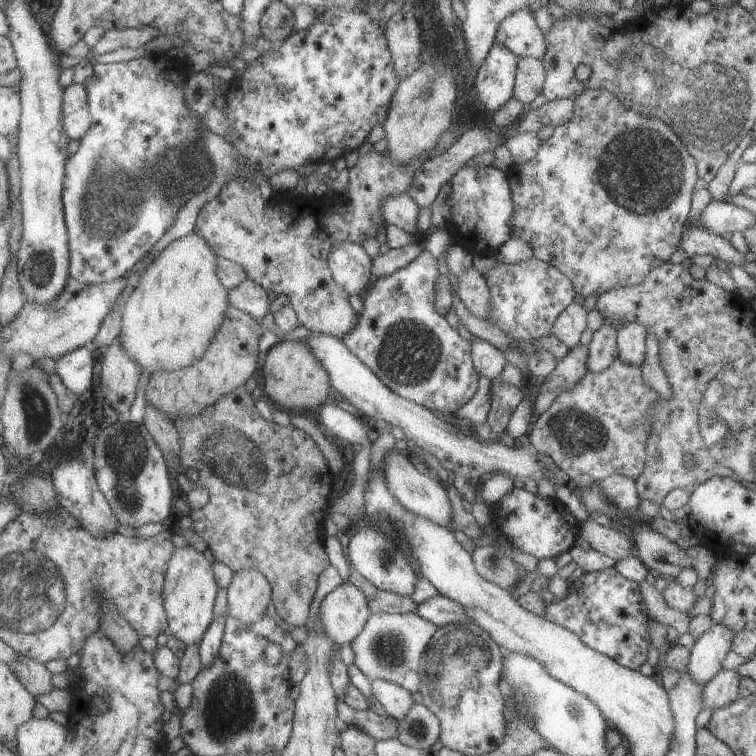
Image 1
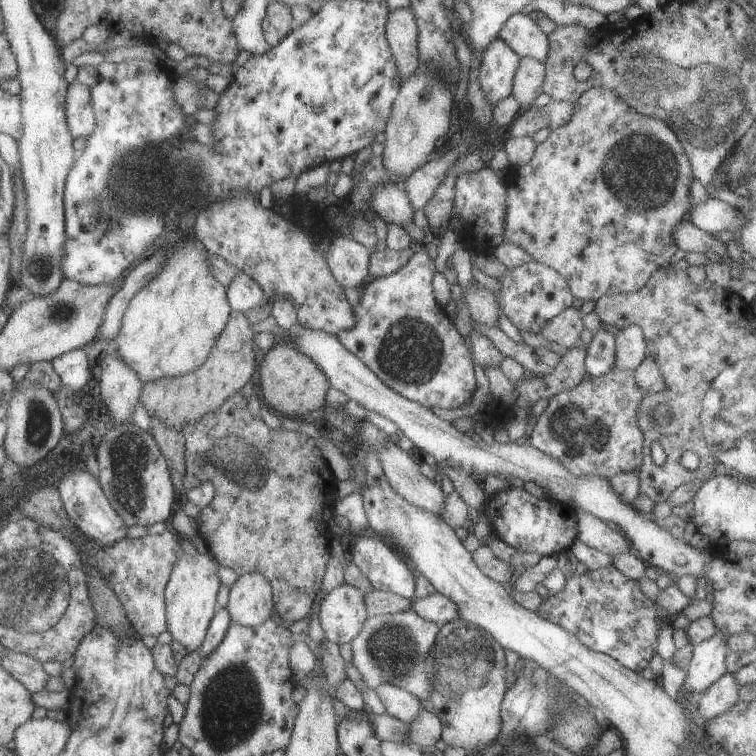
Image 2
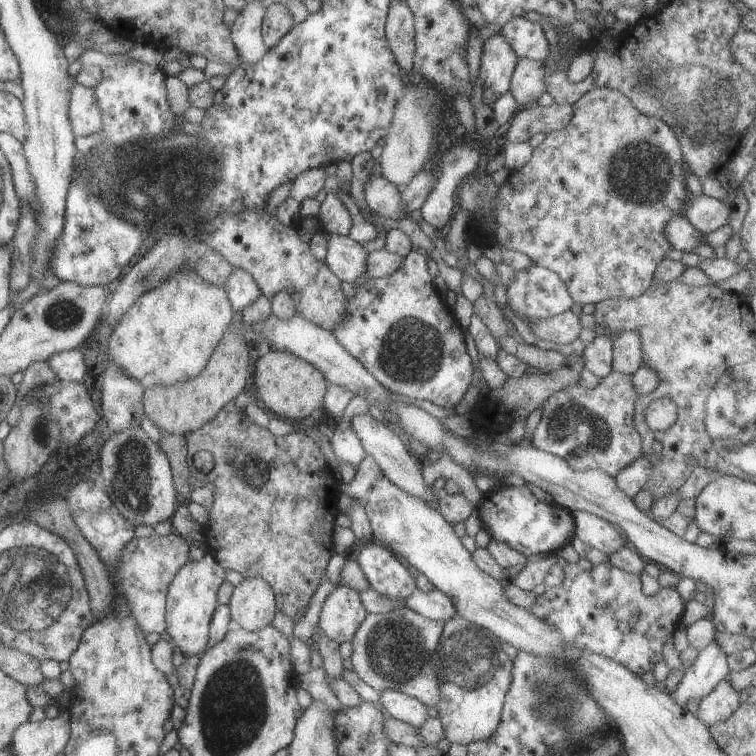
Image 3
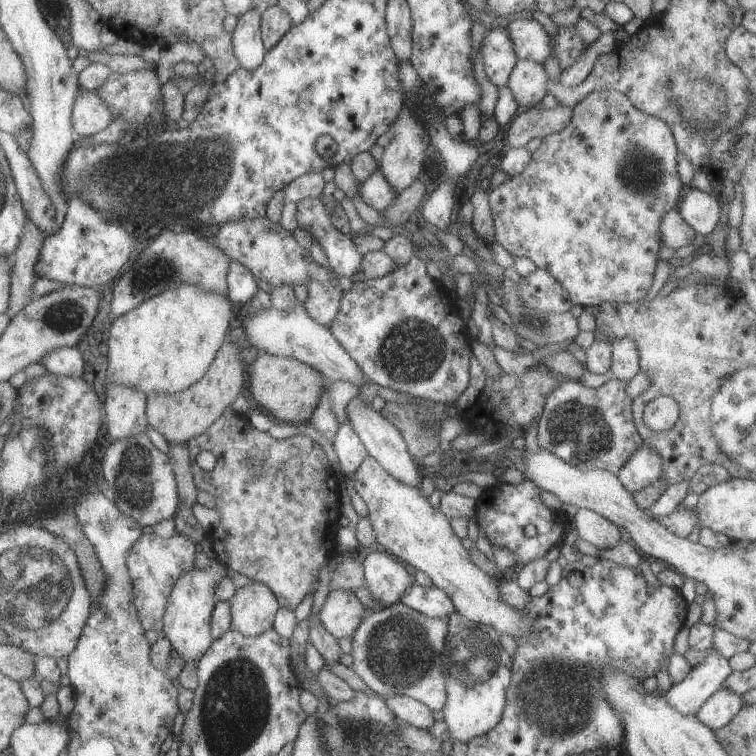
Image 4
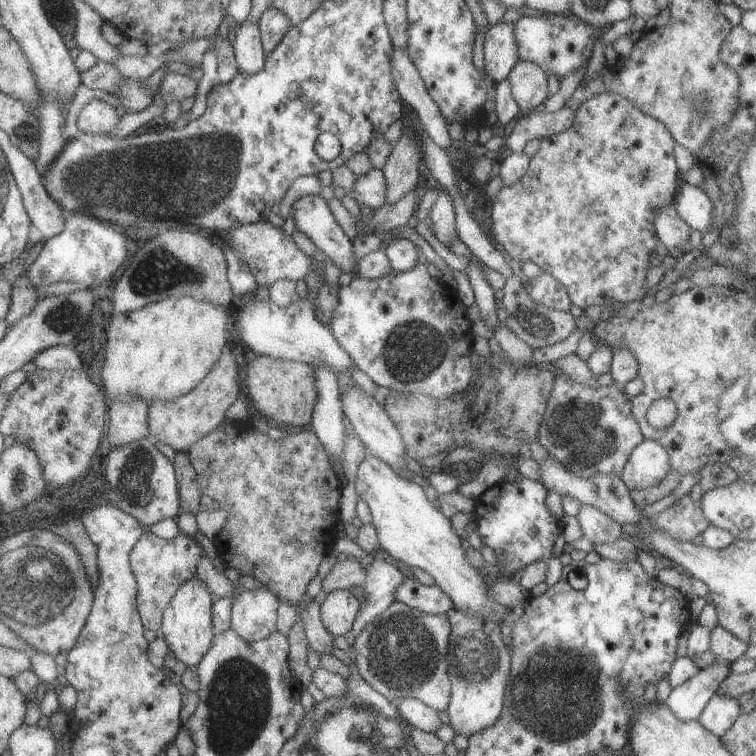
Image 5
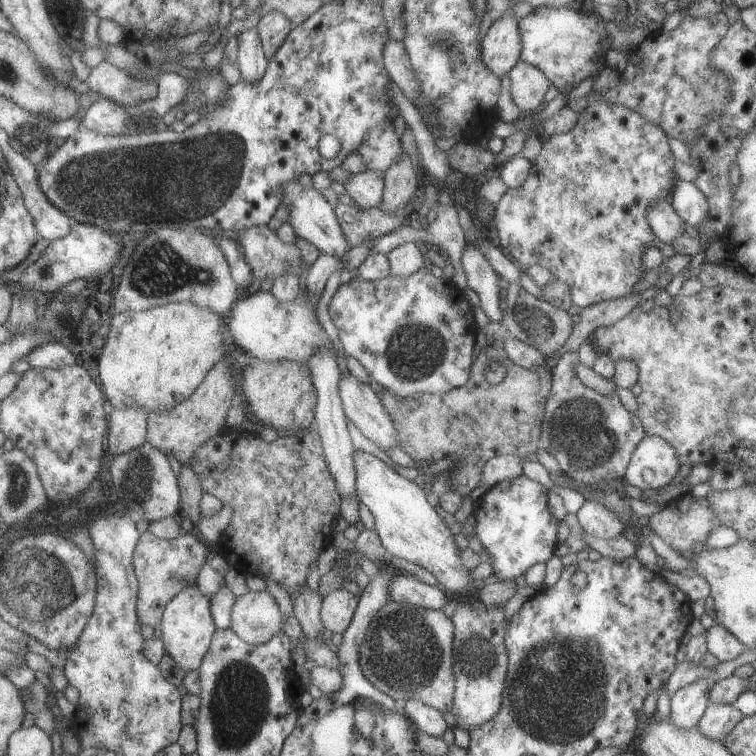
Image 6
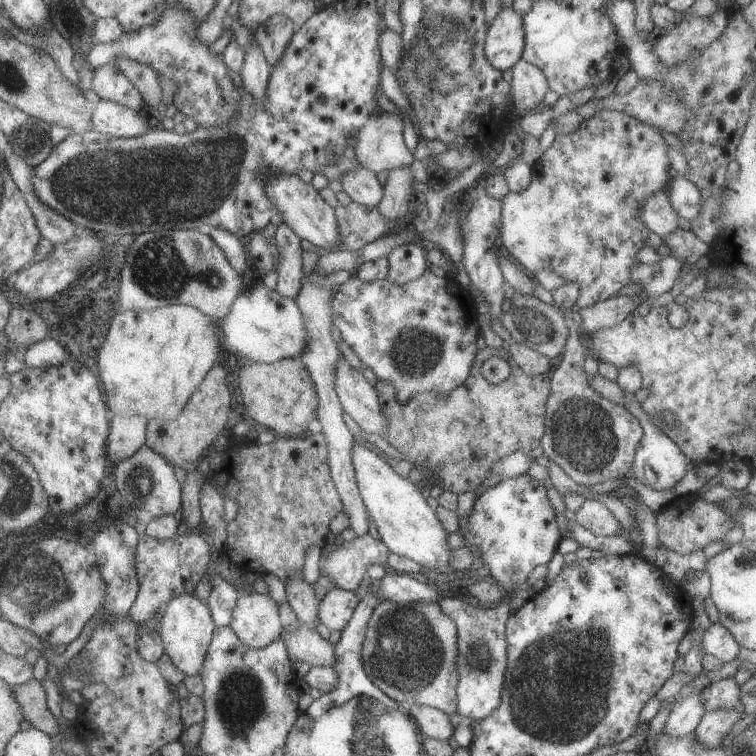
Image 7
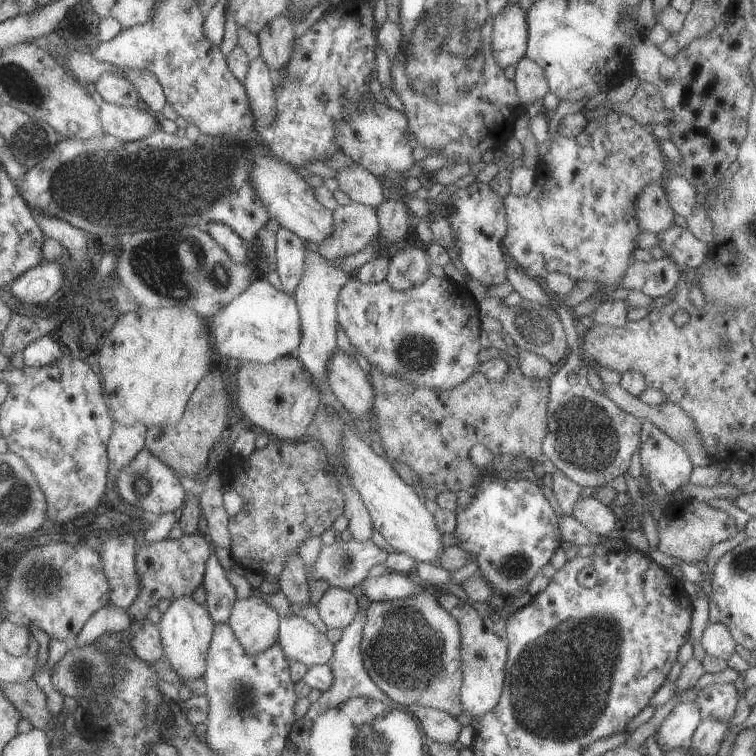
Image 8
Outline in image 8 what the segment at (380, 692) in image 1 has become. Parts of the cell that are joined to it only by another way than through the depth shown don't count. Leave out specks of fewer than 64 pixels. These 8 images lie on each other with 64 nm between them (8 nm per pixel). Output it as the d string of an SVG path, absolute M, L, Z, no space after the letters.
M419 705L412 706L409 711L420 722L427 740L452 745L458 741L458 733L463 727L456 717L431 707Z

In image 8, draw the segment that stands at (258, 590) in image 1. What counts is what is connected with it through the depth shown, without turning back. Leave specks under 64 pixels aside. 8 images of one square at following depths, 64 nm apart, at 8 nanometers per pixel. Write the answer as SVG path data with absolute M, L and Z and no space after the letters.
M252 595L246 600L236 600L229 624L238 641L242 643L243 650L250 656L256 656L260 652L266 652L272 644L277 644L281 617L282 615L272 608L265 598Z

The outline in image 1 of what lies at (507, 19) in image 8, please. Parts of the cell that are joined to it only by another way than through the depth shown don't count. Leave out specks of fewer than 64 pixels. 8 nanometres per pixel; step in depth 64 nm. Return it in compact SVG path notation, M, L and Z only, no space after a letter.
M496 42L473 74L477 98L488 113L493 114L513 97L518 59L506 45Z

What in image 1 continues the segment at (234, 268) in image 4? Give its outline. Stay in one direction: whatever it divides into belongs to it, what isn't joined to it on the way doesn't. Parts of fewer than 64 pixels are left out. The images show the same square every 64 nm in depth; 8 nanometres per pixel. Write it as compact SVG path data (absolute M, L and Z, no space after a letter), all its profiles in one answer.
M246 277L228 293L229 304L260 321L271 304L266 290L252 279Z

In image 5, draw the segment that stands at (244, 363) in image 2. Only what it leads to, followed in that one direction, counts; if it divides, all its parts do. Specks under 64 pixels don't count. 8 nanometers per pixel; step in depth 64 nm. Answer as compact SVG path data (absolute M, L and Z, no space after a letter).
M228 346L210 372L200 381L200 384L188 394L176 400L166 402L157 400L149 404L149 437L154 444L164 442L176 453L188 452L189 448L209 435L227 417L226 410L234 401L242 397L238 391L238 365L235 360L236 346Z

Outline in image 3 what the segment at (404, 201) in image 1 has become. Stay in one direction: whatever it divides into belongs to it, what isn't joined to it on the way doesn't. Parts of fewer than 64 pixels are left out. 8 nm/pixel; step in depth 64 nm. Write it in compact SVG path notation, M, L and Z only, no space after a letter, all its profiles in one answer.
M384 175L371 176L364 185L366 204L387 219L398 220L408 215L401 204L400 188Z

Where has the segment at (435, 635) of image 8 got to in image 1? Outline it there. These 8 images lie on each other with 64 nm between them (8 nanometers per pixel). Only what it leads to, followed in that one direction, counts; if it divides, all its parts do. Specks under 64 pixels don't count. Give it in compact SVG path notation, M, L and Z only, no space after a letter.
M372 613L366 621L362 632L351 642L355 654L355 665L368 680L382 679L408 692L420 692L423 684L422 669L424 651L430 644L438 627L416 613Z

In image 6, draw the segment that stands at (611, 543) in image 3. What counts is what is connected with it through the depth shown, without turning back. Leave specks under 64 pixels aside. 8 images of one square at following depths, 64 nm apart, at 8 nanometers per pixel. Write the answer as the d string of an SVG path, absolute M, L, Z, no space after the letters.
M585 500L576 515L584 531L604 540L616 538L625 530L621 520L598 501Z

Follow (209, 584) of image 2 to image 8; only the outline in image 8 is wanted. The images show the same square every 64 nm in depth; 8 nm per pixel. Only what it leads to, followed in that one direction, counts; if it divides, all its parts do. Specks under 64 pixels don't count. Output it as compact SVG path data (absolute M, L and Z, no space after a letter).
M191 597L173 600L160 621L163 652L182 683L200 678L206 672L206 658L213 636L214 622L205 604L198 604Z

